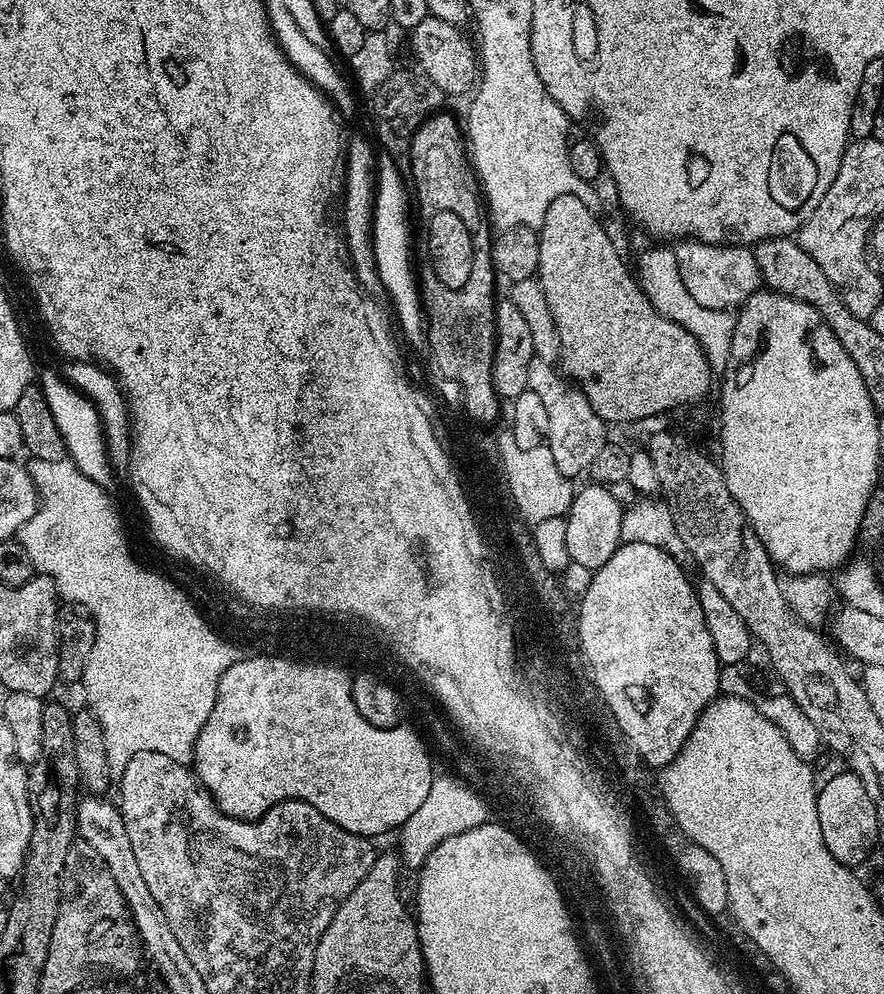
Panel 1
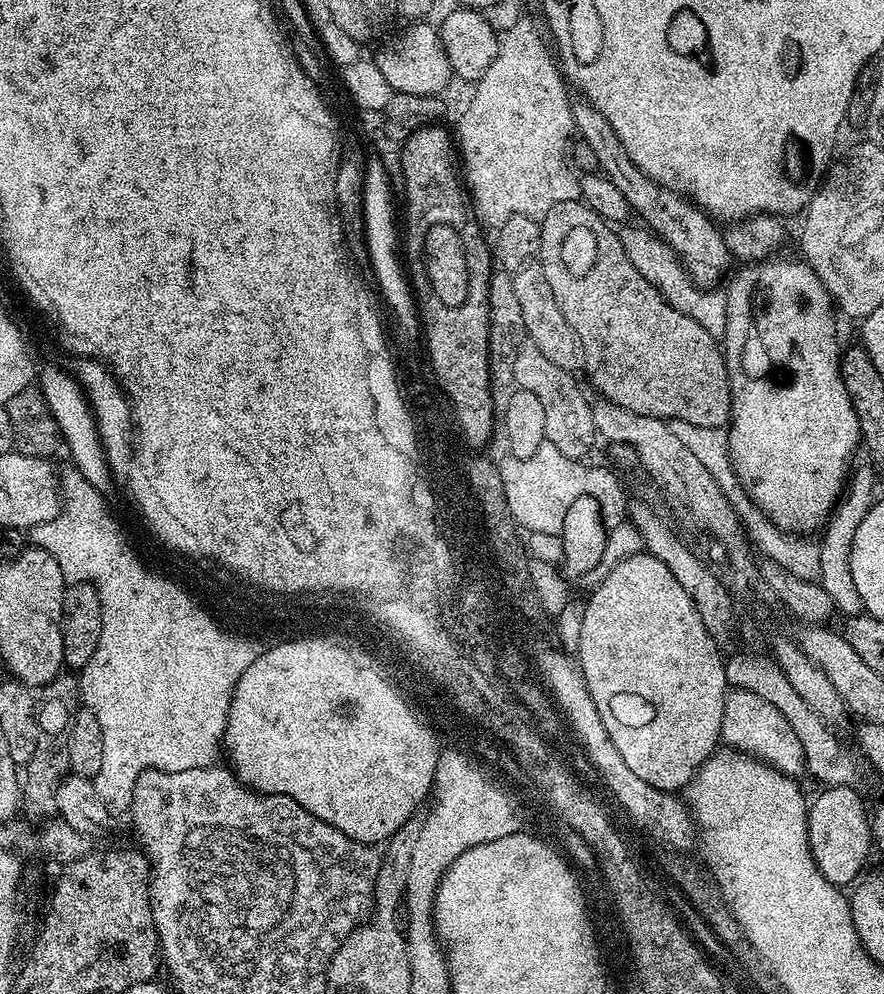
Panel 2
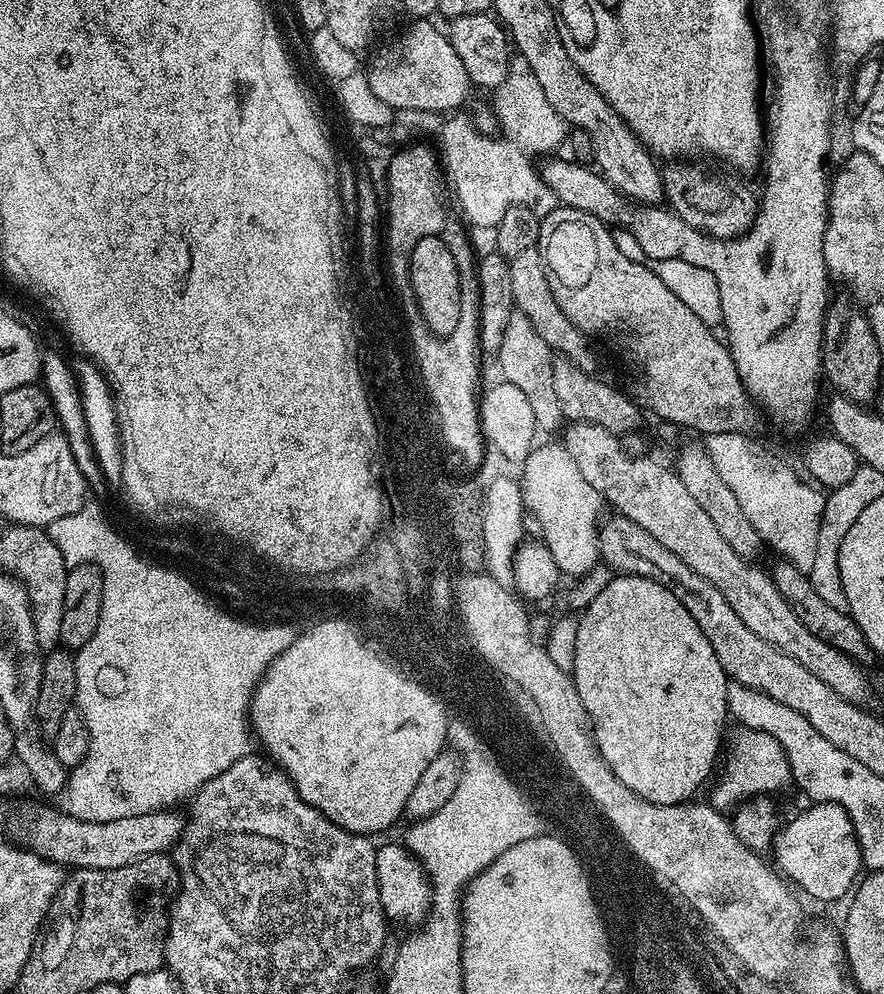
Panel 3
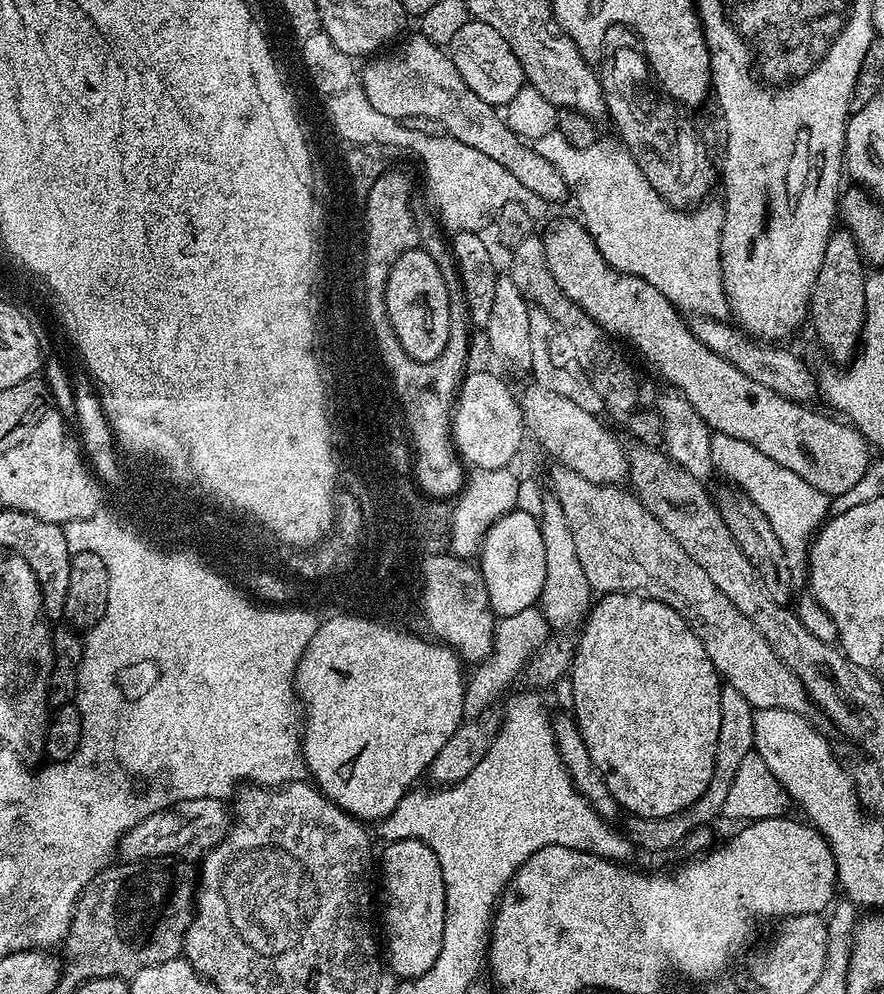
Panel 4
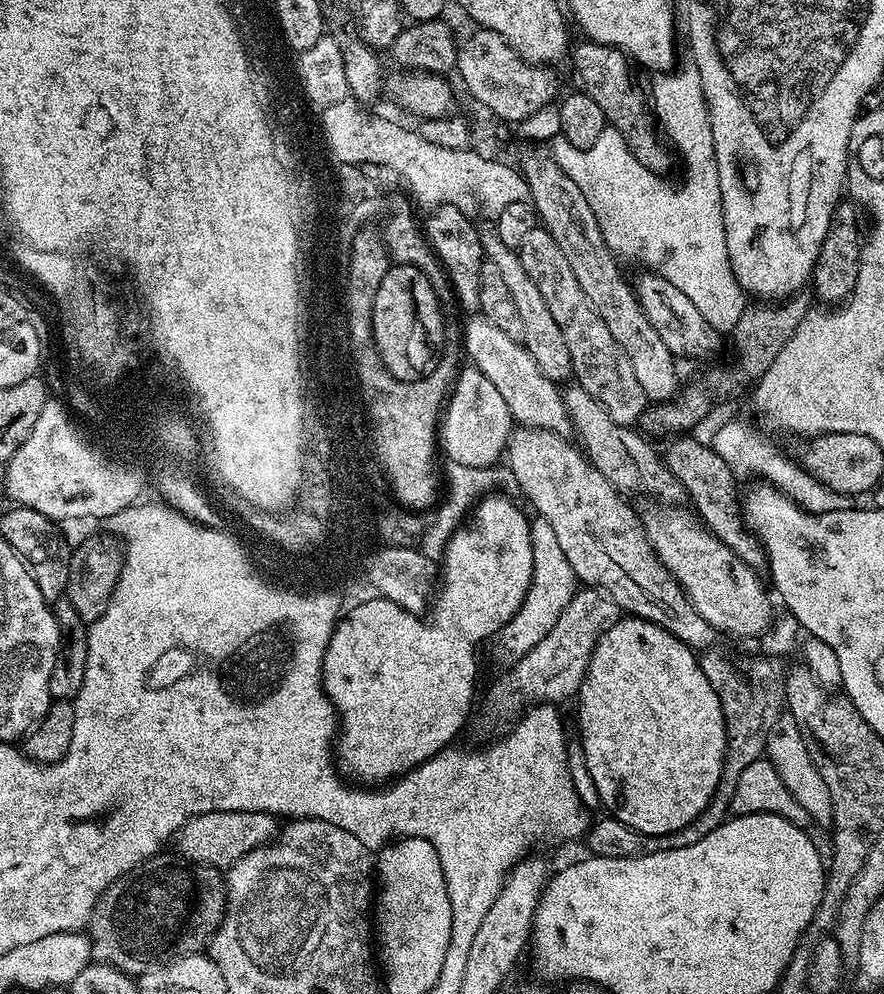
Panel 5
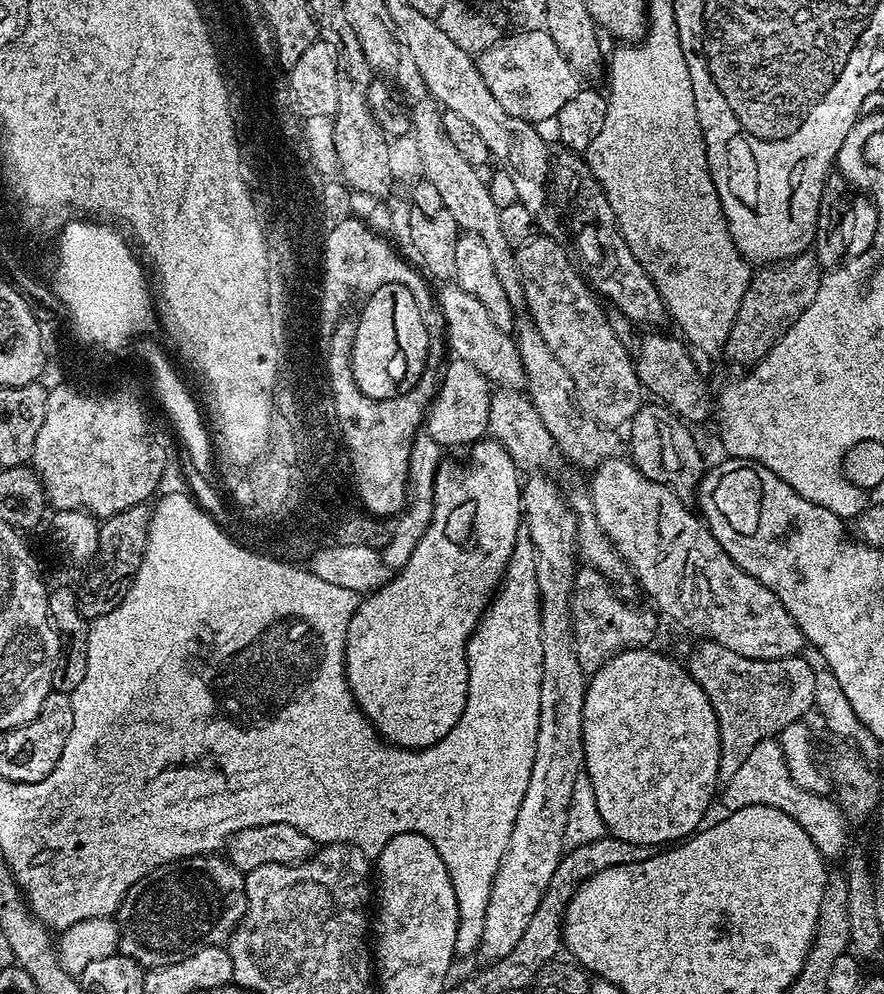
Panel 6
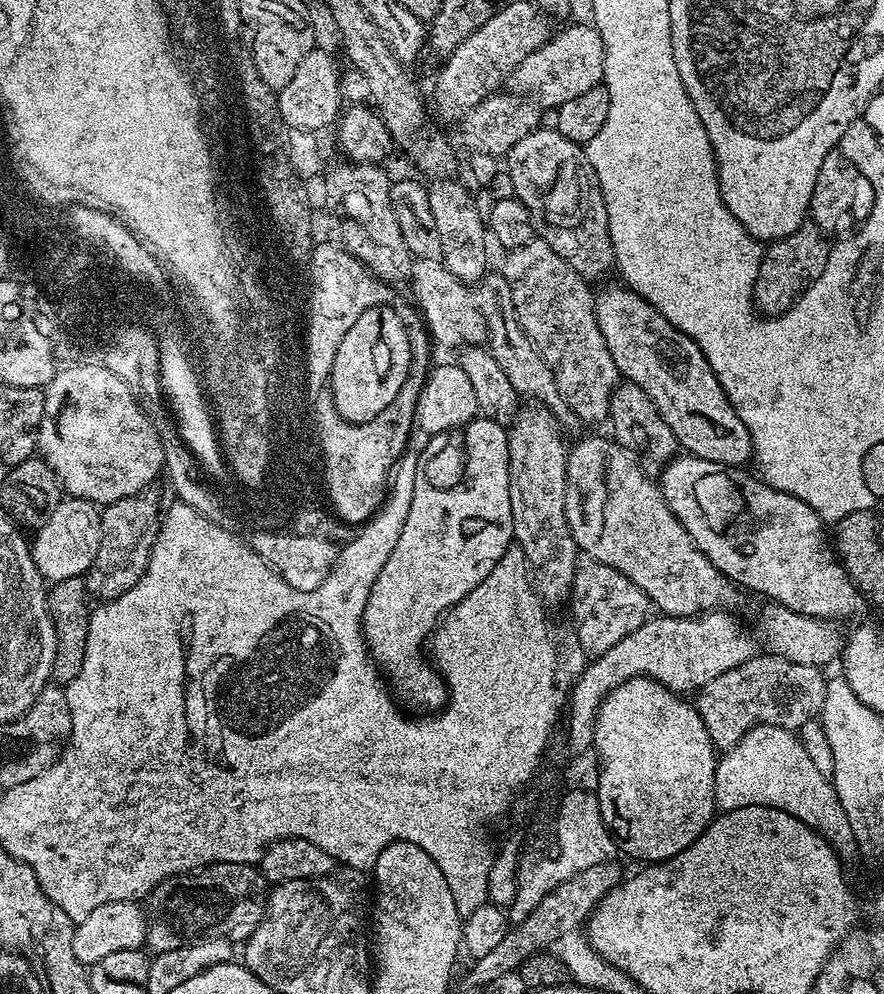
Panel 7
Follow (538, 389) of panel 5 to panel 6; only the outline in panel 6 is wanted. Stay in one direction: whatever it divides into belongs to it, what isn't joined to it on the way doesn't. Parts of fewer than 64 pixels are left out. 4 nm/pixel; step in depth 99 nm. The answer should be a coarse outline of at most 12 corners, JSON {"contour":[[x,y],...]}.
{"contour":[[439,289],[446,344],[493,385],[525,387],[515,339],[474,294]]}

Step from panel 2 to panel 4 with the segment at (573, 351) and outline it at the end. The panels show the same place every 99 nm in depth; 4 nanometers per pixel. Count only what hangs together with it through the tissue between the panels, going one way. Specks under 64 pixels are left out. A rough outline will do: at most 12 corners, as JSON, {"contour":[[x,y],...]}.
{"contour":[[534,234],[511,249],[514,286],[588,335],[582,363],[605,409],[637,407],[636,376],[608,333],[566,298]]}

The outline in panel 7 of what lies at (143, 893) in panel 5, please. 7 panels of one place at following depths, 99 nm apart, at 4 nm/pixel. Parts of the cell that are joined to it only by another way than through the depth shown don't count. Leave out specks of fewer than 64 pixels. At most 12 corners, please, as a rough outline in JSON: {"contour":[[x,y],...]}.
{"contour":[[207,864],[150,894],[147,947],[243,942],[270,885],[251,864]]}

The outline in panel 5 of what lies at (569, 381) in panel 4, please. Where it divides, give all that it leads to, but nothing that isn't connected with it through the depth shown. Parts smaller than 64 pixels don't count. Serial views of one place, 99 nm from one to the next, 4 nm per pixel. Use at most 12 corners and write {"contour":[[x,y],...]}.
{"contour":[[481,231],[518,309],[518,336],[551,380],[573,379],[570,352],[519,251]]}

